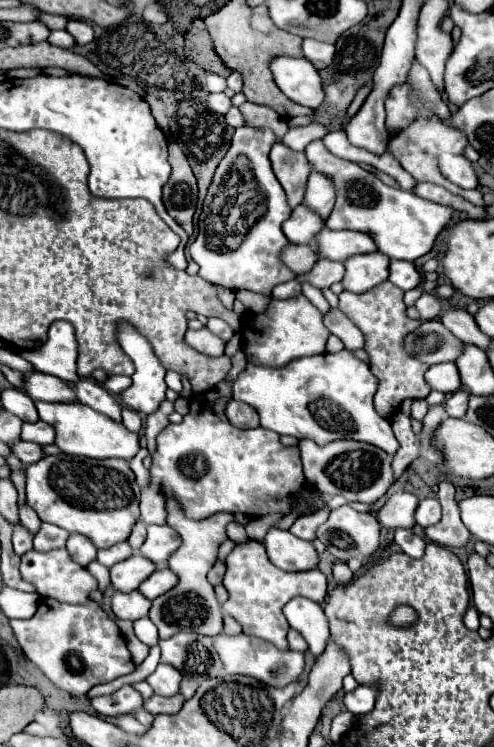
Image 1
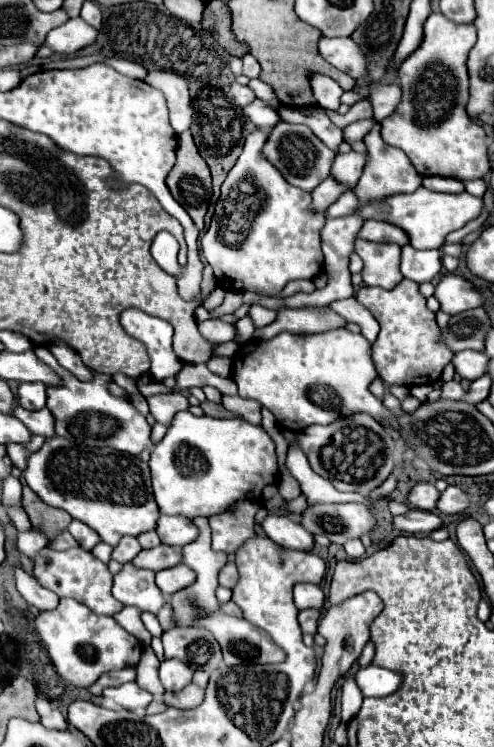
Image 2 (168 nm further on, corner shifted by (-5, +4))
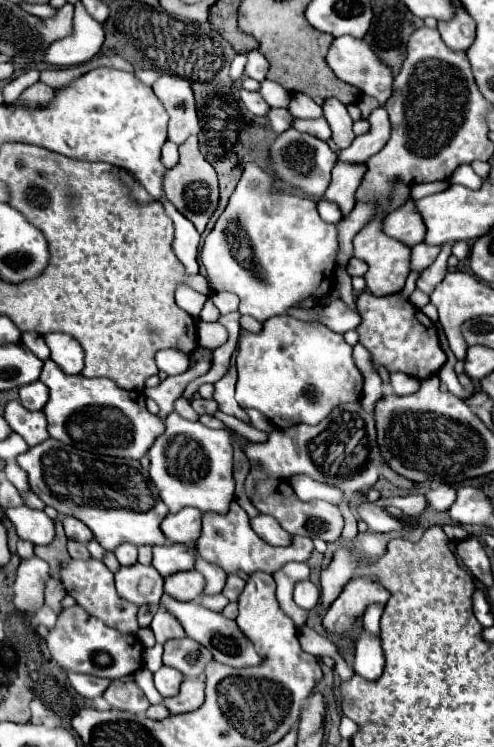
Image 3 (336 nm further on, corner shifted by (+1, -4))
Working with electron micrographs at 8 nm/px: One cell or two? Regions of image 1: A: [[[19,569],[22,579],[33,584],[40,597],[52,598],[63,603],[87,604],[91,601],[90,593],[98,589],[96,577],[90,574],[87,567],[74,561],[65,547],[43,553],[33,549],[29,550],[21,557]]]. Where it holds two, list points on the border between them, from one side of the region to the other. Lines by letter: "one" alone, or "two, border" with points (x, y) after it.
A: one

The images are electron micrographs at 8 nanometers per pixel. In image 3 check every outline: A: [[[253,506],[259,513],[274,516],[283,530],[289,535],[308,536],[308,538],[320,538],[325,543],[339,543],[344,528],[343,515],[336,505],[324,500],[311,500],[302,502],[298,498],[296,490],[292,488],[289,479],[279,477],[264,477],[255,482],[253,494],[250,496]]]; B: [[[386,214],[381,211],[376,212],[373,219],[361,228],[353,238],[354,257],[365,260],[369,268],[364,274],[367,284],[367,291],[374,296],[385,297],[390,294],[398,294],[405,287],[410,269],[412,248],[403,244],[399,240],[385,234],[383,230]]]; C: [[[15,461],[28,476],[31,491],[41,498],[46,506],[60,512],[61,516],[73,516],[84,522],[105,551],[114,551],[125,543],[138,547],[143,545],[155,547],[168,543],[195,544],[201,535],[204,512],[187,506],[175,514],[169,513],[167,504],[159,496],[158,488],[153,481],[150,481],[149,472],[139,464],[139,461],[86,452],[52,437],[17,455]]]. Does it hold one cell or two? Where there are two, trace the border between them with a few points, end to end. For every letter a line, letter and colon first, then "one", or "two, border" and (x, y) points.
A: one
B: one
C: two, border (170, 513), (159, 524), (160, 530), (168, 542)

